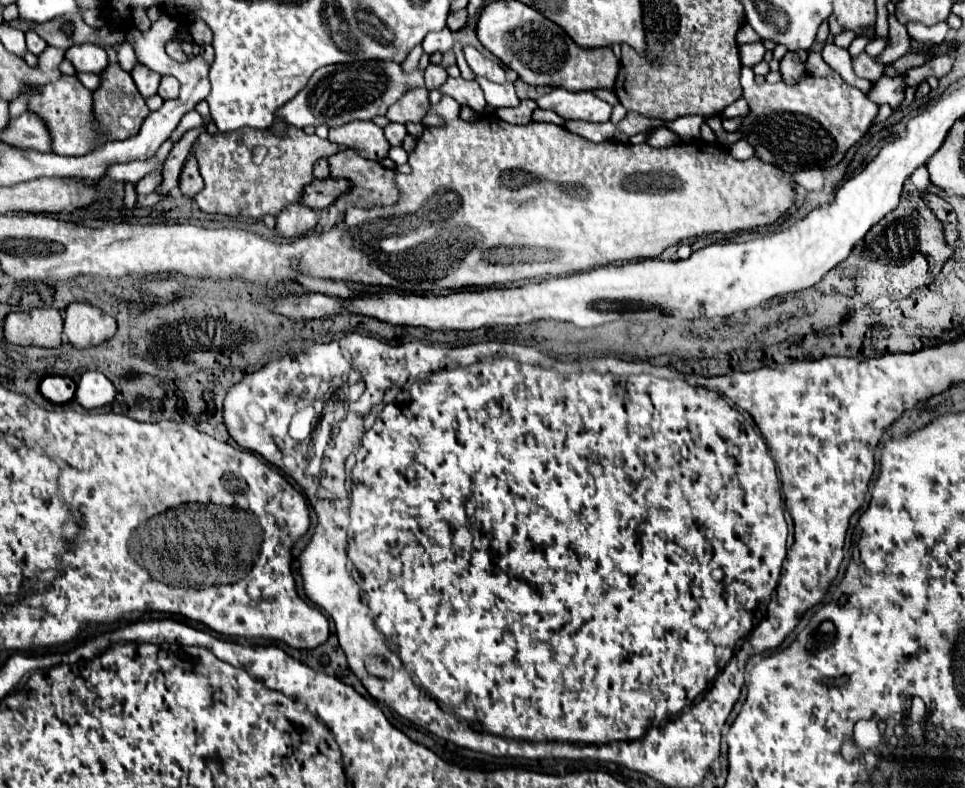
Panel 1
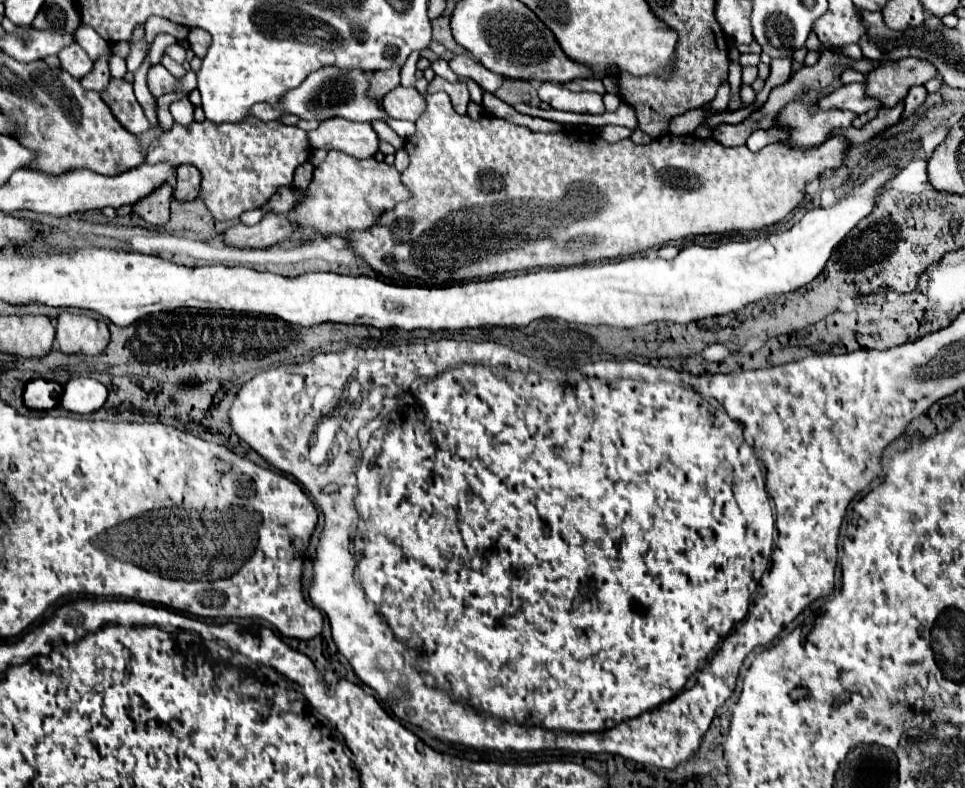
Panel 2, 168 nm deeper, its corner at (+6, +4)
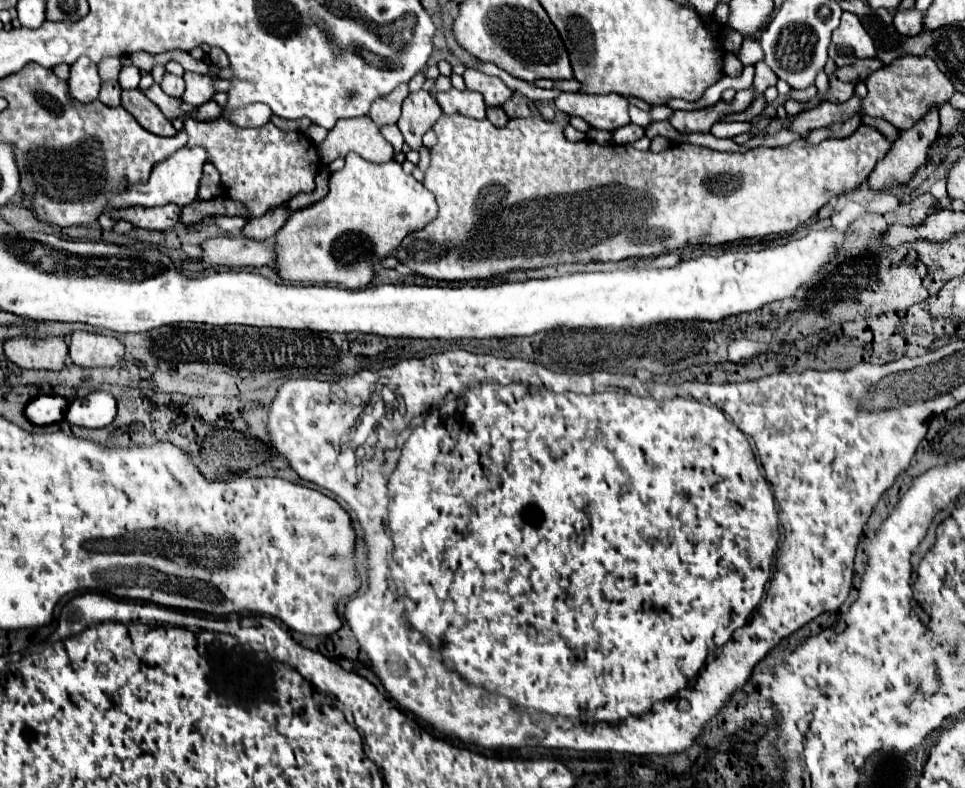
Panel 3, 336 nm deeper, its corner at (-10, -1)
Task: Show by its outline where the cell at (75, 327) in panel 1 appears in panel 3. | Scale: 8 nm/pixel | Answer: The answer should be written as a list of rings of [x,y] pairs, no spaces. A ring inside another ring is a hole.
[[[72,333],[70,359],[80,367],[114,367],[124,357],[124,345],[112,335]]]

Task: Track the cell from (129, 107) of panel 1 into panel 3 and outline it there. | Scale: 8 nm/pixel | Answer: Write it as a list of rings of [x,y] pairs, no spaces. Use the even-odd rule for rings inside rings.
[[[128,89],[122,91],[122,107],[134,115],[134,119],[150,133],[160,137],[174,137],[176,129],[172,123],[162,115],[162,111],[140,91],[140,89]]]

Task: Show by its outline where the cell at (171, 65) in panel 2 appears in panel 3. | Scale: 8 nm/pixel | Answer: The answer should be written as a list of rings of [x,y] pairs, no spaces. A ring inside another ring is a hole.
[[[184,73],[184,81],[186,81],[186,93],[182,95],[182,99],[194,107],[204,105],[206,101],[212,99],[214,85],[212,85],[212,77],[210,75],[200,75],[200,73]]]

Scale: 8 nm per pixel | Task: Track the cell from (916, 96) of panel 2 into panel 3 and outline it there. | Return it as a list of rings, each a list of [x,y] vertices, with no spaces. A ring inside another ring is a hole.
[[[932,105],[932,109],[930,109],[914,127],[902,129],[902,131],[898,133],[898,139],[892,143],[892,149],[876,163],[876,169],[874,169],[872,175],[868,177],[868,185],[870,185],[872,189],[886,189],[886,187],[892,185],[892,183],[908,183],[910,177],[912,177],[912,173],[914,173],[920,165],[924,165],[924,161],[926,161],[926,151],[928,151],[928,147],[932,145],[932,141],[936,139],[938,129],[940,129],[938,111],[940,111],[940,107]]]

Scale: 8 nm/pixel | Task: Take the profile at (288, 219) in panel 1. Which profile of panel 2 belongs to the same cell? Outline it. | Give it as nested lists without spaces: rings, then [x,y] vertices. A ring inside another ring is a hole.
[[[266,212],[256,226],[236,224],[224,230],[224,244],[232,248],[270,248],[286,240],[294,232],[294,224],[284,214]]]

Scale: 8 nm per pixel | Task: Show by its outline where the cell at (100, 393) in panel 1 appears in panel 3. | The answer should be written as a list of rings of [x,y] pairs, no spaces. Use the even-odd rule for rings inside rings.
[[[94,391],[84,399],[74,399],[66,419],[82,427],[106,427],[116,417],[116,399],[108,391]]]

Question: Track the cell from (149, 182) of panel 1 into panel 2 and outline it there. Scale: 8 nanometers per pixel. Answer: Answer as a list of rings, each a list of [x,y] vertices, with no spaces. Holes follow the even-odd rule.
[[[246,116],[242,122],[232,122],[232,124],[230,122],[212,124],[210,120],[204,120],[204,122],[192,122],[190,126],[180,126],[174,122],[170,130],[162,132],[162,136],[150,144],[146,162],[156,164],[158,160],[170,160],[170,164],[174,166],[194,164],[202,176],[199,197],[204,200],[204,204],[208,206],[208,210],[216,220],[232,220],[246,210],[262,208],[280,186],[290,186],[296,166],[304,164],[308,156],[310,156],[308,136],[298,126],[284,126],[278,120],[262,122],[254,116]]]

